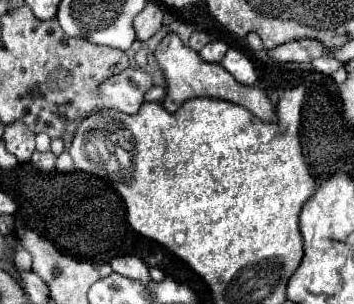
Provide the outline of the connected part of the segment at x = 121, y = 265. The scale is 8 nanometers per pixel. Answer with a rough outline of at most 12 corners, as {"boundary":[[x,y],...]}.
{"boundary":[[116,257],[112,269],[124,277],[148,285],[152,279],[142,259]]}

